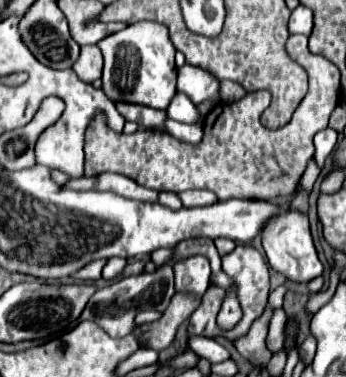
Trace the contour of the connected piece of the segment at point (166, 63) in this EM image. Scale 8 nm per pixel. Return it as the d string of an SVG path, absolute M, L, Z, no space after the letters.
M152 21L132 23L126 29L98 41L98 47L104 55L102 89L112 101L130 101L154 109L166 109L166 105L176 93L176 65L174 65L176 49L164 25Z

